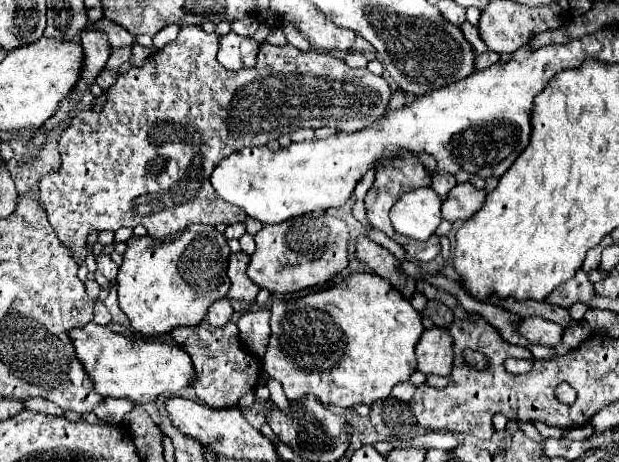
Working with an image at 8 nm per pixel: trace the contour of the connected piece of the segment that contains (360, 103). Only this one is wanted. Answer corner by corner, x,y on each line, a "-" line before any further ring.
183,26
177,40
173,40
171,44
165,44
161,50
153,52
145,64
141,68
131,68
129,72
125,74
119,74
117,82
105,92
105,104
103,104
103,110
101,112
79,112
75,114
75,118
71,120
71,124
65,126
65,130
61,132
59,136
59,154
63,158
63,164
57,172
51,172
47,176
43,176
39,180
39,200
43,204
43,208
47,210
47,216
49,216
49,222
51,226
55,228
57,236
63,240
63,244
67,244
75,258
79,260
79,267
85,265
85,258
87,256
87,234
91,230
119,230
121,226
129,226
129,228
135,228
137,224
145,226
147,232
155,238
165,238
169,234
175,234
183,228
187,228
189,224
209,224
209,226
219,226
219,224
235,224
235,222
245,222
247,214
221,200
211,182
209,182
209,176
213,172
213,168
225,160
229,154
245,148
245,146
265,146
269,140
277,140
279,136
283,134
291,134
293,130
297,128
311,128
311,130
317,130
317,128
323,128
323,126
331,126
339,132
357,132
357,130
363,130
365,126
371,126
377,118
381,118
385,112
387,112
387,104
389,104
389,98
391,98
391,86
389,82
383,78
383,76
375,76
373,72
369,72
367,68
349,68
345,64
345,60
341,58
335,58
331,54
325,54
325,52
315,52
315,50
299,50
291,44
285,44
285,46
271,46
267,42
261,44
259,48
259,56
257,56
257,64
253,68
245,68
245,70
237,70
237,72
231,72
227,68
223,68
219,62
217,62
217,36
215,34
207,34
203,32
199,26

